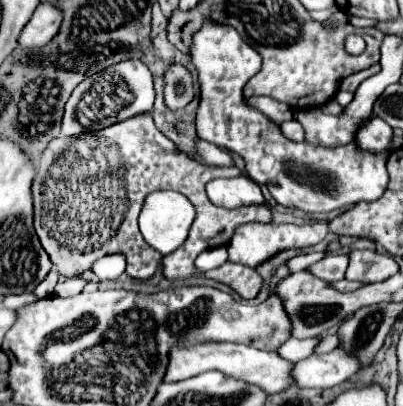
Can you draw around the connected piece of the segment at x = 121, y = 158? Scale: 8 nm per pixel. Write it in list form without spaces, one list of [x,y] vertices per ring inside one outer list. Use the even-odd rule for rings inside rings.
[[[142,113],[136,117],[124,119],[116,125],[110,125],[106,129],[100,129],[96,133],[82,133],[76,137],[58,137],[46,147],[46,151],[40,159],[40,165],[38,165],[36,181],[32,185],[34,229],[38,233],[38,239],[44,247],[44,251],[48,253],[50,261],[54,263],[56,271],[62,277],[78,277],[86,269],[90,269],[96,259],[100,259],[104,255],[112,255],[112,253],[122,253],[126,257],[126,273],[132,279],[146,281],[156,273],[158,267],[162,267],[162,275],[170,281],[188,279],[188,277],[208,277],[208,279],[214,279],[218,283],[232,287],[244,299],[254,299],[262,287],[262,277],[256,273],[256,269],[252,269],[248,265],[240,265],[240,263],[230,263],[230,261],[224,263],[220,269],[214,269],[208,273],[200,273],[194,267],[194,259],[198,257],[198,253],[202,253],[206,247],[226,245],[232,239],[234,229],[238,225],[242,225],[242,223],[272,223],[272,213],[266,205],[226,211],[208,201],[204,187],[210,179],[238,177],[238,175],[240,175],[238,167],[210,167],[210,165],[188,159],[186,155],[182,155],[176,149],[176,145],[172,141],[168,141],[166,137],[160,135],[160,131],[152,123],[152,117],[148,113]],[[160,189],[172,189],[172,191],[186,195],[188,201],[196,209],[196,217],[192,221],[188,239],[176,251],[172,251],[168,255],[154,251],[142,239],[142,233],[138,229],[138,213],[142,209],[144,197],[152,191],[160,191]]]

